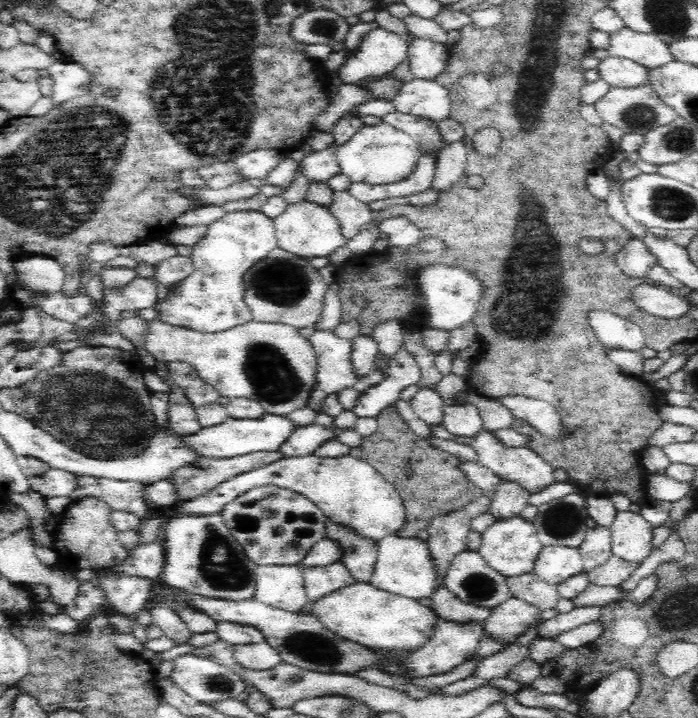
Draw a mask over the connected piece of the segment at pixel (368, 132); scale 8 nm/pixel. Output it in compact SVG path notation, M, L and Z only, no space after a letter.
M382 122L379 126L364 127L356 132L353 140L335 151L341 172L348 175L352 182L368 184L392 184L408 178L421 158L418 142L409 134Z

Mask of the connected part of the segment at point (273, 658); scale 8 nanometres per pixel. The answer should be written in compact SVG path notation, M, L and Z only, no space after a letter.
M265 641L231 647L235 661L248 669L268 670L281 663L280 655Z

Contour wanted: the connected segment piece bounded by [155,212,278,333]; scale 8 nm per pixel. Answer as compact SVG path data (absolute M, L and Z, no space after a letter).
M236 212L229 213L226 217L219 219L210 225L208 236L202 238L202 242L198 242L193 247L192 262L195 270L174 288L169 290L169 295L163 302L157 303L156 308L159 309L159 318L162 321L178 325L186 326L192 330L198 330L205 333L222 332L230 330L235 326L240 326L253 320L253 314L246 302L246 292L248 292L248 283L246 283L246 274L262 260L268 258L272 250L278 248L277 238L273 221L260 212Z

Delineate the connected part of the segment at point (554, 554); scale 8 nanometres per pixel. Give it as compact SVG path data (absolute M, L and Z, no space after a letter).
M544 546L535 563L535 572L543 582L560 585L585 573L579 547Z

